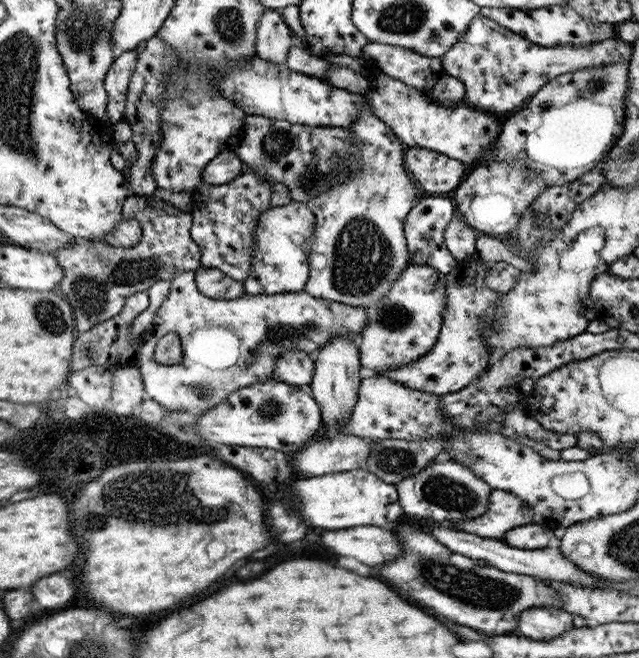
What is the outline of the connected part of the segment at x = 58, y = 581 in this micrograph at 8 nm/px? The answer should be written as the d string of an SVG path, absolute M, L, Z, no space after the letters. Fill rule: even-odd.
M50 574L32 586L35 603L42 608L56 608L66 604L74 598L74 592L76 588L72 586L72 582L60 574Z

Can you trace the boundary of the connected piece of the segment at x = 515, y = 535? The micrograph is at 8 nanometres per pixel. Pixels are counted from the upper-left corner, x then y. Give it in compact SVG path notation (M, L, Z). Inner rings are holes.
M532 522L509 530L502 540L512 548L534 550L555 544L557 535L557 530Z

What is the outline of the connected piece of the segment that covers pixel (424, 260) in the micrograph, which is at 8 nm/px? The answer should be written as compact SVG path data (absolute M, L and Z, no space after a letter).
M434 195L421 197L414 205L404 224L409 262L430 265L445 276L457 265L458 260L446 249L443 232L448 227L457 208L450 195Z

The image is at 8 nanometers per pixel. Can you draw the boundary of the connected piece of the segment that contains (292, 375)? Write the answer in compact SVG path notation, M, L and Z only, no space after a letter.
M296 350L285 353L277 360L274 376L278 376L281 381L299 387L302 384L310 384L314 376L315 362L308 356L308 353Z

